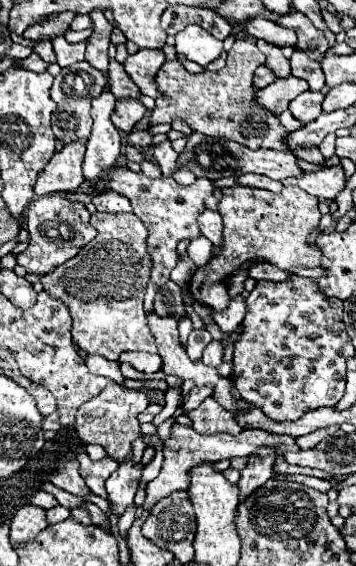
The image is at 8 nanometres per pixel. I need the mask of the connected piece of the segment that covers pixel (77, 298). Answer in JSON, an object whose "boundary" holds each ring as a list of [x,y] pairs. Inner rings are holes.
{"boundary":[[[93,214],[91,224],[97,228],[97,236],[93,242],[89,242],[77,256],[69,258],[49,274],[41,276],[43,290],[49,292],[49,296],[59,298],[71,314],[73,328],[73,344],[85,350],[87,354],[99,354],[107,360],[119,360],[119,354],[123,352],[157,352],[153,334],[149,332],[145,312],[143,312],[143,296],[145,286],[149,282],[151,274],[151,260],[147,252],[147,232],[141,220],[137,216],[129,214]]]}

